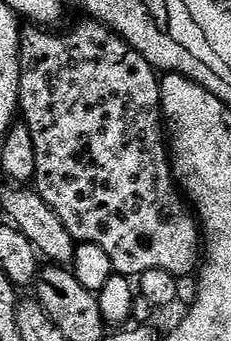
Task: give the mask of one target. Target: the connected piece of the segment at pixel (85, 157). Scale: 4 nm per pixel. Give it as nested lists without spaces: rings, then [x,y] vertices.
[[[84,18],[81,24],[73,26],[69,32],[56,32],[60,30],[36,30],[40,32],[25,31],[20,37],[20,103],[18,105],[19,111],[22,113],[23,123],[30,130],[30,134],[34,138],[34,154],[38,158],[38,166],[36,167],[36,178],[34,181],[34,190],[41,196],[47,204],[52,207],[54,212],[62,218],[62,222],[66,226],[66,230],[70,230],[73,240],[82,244],[97,244],[102,246],[102,250],[106,250],[106,254],[110,254],[110,262],[113,269],[121,276],[129,278],[138,278],[146,270],[154,270],[155,268],[164,268],[167,272],[172,272],[177,278],[183,278],[193,271],[201,263],[202,260],[202,228],[198,223],[197,217],[194,215],[193,209],[190,207],[189,201],[186,199],[183,191],[176,183],[176,177],[172,170],[172,161],[170,159],[170,144],[166,139],[166,125],[164,117],[160,111],[160,81],[161,77],[158,75],[157,69],[153,68],[144,55],[138,50],[131,48],[127,41],[123,39],[115,30],[108,27],[107,24],[101,23],[99,20],[91,18]]]

